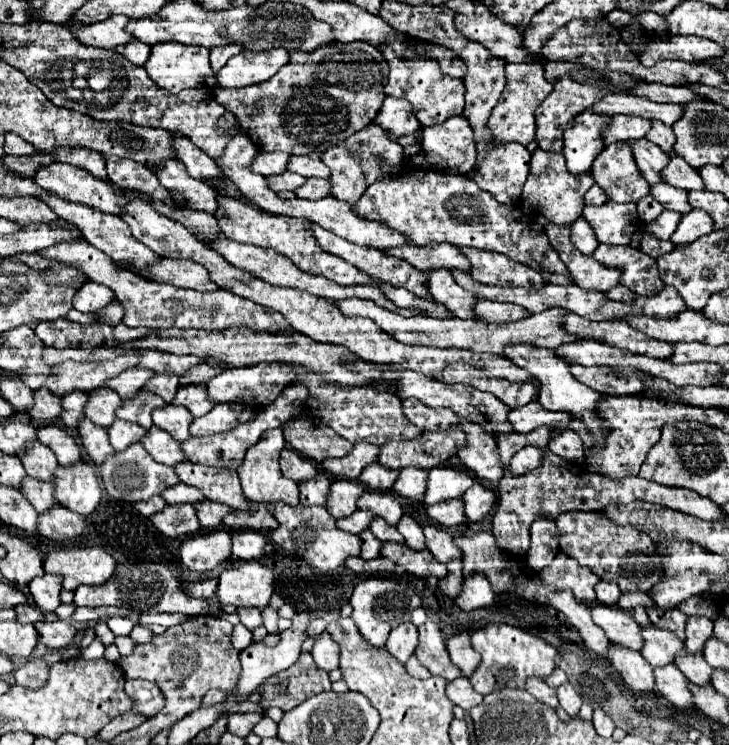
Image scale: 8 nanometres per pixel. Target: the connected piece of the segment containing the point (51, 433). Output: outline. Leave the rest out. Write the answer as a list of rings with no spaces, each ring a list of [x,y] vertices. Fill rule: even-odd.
[[[41,426],[37,430],[37,440],[41,444],[49,446],[55,452],[61,466],[73,466],[73,464],[81,462],[79,446],[75,444],[73,436],[69,436],[63,428],[59,428],[59,426]]]

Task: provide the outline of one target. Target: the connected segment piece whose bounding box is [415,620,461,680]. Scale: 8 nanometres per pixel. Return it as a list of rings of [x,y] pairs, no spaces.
[[[427,620],[419,626],[419,646],[415,650],[417,660],[433,674],[447,680],[461,676],[461,670],[449,660],[445,638],[433,620]]]

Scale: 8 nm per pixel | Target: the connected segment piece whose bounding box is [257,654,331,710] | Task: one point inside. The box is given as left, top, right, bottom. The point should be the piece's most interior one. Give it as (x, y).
(289, 688)

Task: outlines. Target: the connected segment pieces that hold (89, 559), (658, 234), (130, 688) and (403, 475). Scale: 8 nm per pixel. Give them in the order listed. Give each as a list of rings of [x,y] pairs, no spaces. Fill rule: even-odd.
[[[67,548],[51,552],[43,566],[47,574],[61,574],[65,578],[65,590],[75,590],[81,584],[105,584],[113,576],[117,562],[101,548]]]
[[[665,210],[657,220],[653,220],[653,222],[649,222],[649,224],[647,224],[647,230],[649,230],[649,232],[653,232],[653,236],[655,236],[655,238],[669,240],[669,238],[671,238],[671,234],[675,232],[675,228],[677,228],[679,220],[681,220],[681,214]]]
[[[127,680],[125,694],[133,700],[133,710],[143,714],[145,718],[157,714],[165,704],[161,690],[149,680]]]
[[[403,468],[399,470],[399,478],[393,484],[393,492],[409,498],[409,500],[421,500],[421,494],[425,492],[425,470],[421,468]]]

